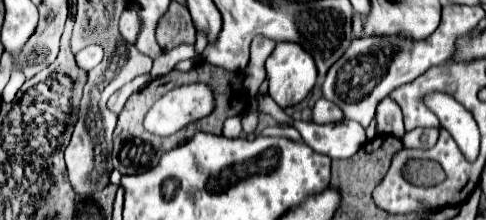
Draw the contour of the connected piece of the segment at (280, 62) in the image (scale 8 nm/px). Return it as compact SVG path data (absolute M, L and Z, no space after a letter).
M278 43L266 59L270 97L282 107L298 105L316 83L316 63L302 45Z

